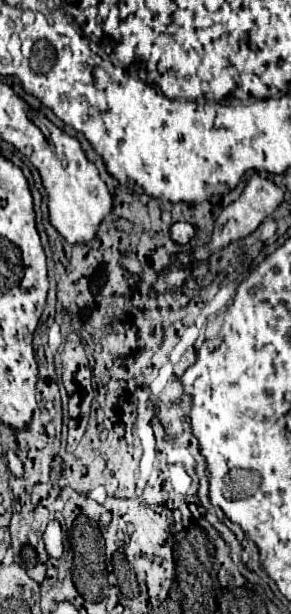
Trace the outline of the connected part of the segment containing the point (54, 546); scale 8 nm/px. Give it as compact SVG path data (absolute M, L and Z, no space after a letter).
M50 521L46 531L44 531L44 545L46 545L46 553L52 559L60 559L62 557L62 531L60 531L60 523L58 521Z

